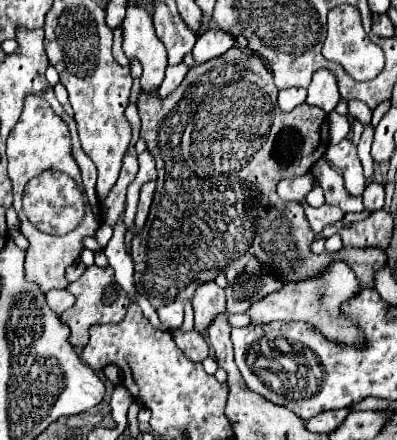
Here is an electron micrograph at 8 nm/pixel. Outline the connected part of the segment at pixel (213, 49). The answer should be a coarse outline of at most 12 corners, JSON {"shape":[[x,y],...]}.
{"shape":[[212,28],[198,36],[192,50],[196,64],[222,56],[234,40]]}

